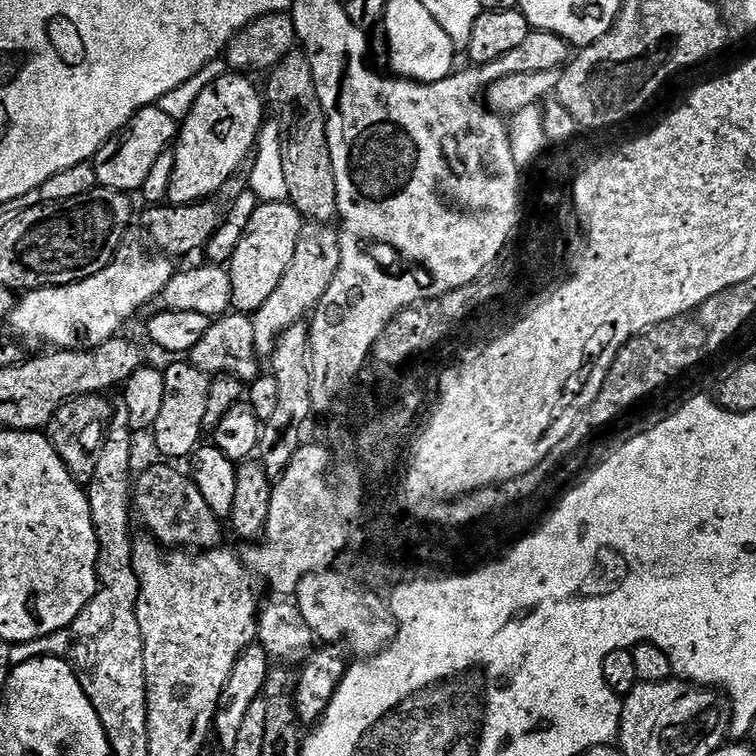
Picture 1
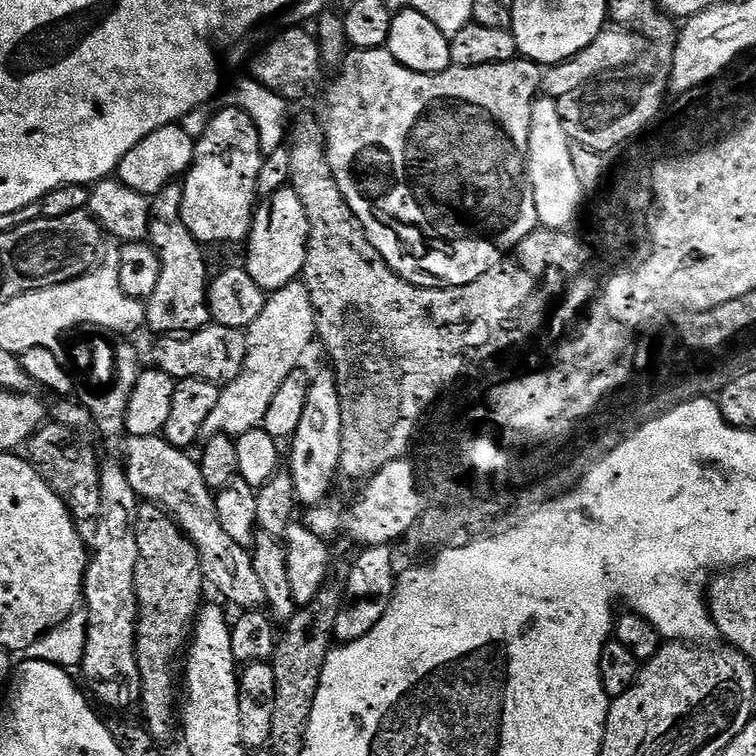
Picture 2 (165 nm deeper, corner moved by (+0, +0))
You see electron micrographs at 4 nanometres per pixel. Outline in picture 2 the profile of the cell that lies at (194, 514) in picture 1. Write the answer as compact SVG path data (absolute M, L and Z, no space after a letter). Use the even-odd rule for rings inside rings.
M144 506L134 520L138 558L134 570L136 587L136 661L140 675L138 709L144 715L143 727L153 740L163 742L172 732L172 663L176 651L185 647L190 625L201 607L200 591L206 581L200 573L196 548L177 527L175 520L159 507Z

